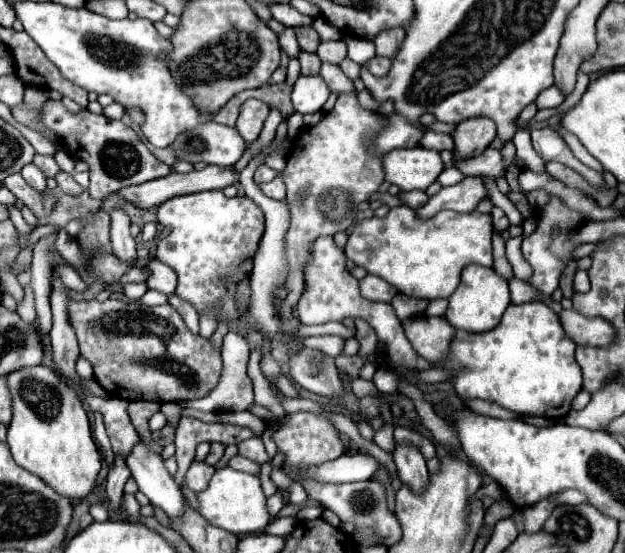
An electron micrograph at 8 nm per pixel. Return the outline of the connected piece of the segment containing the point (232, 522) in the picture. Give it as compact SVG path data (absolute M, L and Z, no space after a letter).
M229 466L215 470L215 474L209 480L209 486L197 494L197 512L213 526L227 530L235 536L243 534L255 534L261 532L269 524L269 512L265 506L267 498L261 490L261 482L253 474L239 474L239 470L233 470Z

